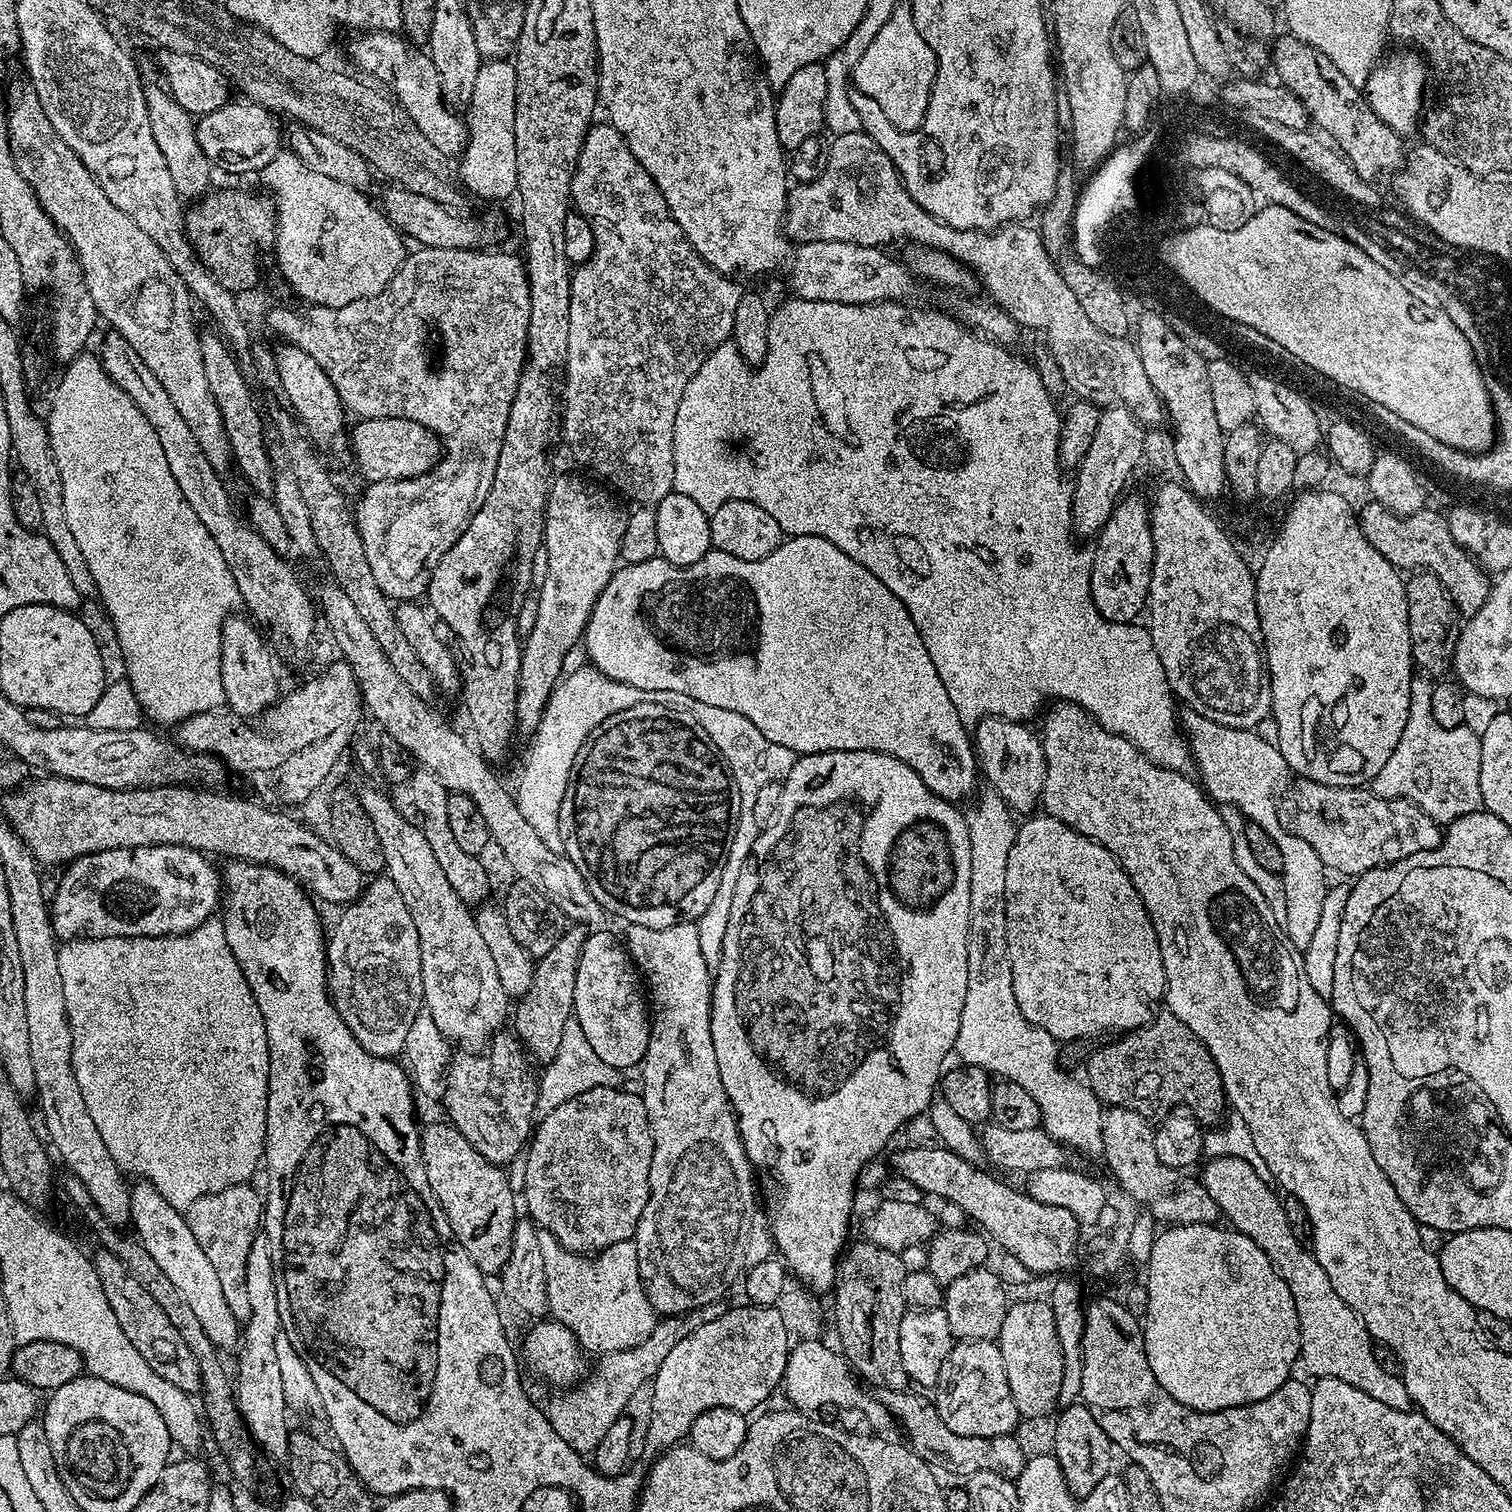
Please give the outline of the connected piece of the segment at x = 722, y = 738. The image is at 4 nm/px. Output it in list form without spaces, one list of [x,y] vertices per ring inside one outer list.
[[[694,700],[691,701],[690,711],[698,726],[702,726],[706,734],[710,734],[710,742],[724,759],[724,765],[728,767],[728,773],[732,775],[740,791],[740,817],[734,830],[734,838],[728,847],[722,882],[718,882],[718,890],[714,893],[710,906],[706,906],[706,914],[702,914],[699,920],[695,921],[706,966],[709,970],[715,970],[720,966],[722,942],[726,942],[730,902],[734,902],[734,886],[738,886],[738,874],[742,874],[742,866],[752,853],[754,842],[762,831],[758,822],[754,822],[754,798],[758,795],[758,790],[762,790],[762,786],[770,786],[770,782],[775,780],[783,782],[790,774],[798,754],[794,750],[786,750],[786,746],[778,746],[778,742],[770,742],[770,738],[766,738],[766,734],[762,734],[762,730],[758,730],[758,726],[750,722],[750,718],[742,718],[742,714],[734,714],[734,710],[722,710],[722,706],[706,706],[706,702]]]

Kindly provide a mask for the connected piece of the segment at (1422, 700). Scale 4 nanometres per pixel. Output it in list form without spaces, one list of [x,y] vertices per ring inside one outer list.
[[[1413,675],[1406,730],[1402,730],[1402,738],[1398,738],[1394,753],[1390,754],[1390,759],[1372,779],[1370,787],[1376,796],[1384,800],[1409,800],[1420,807],[1417,809],[1423,815],[1441,826],[1448,826],[1453,820],[1484,808],[1480,785],[1482,746],[1479,735],[1474,731],[1463,726],[1438,726],[1438,722],[1434,722],[1434,714],[1430,714],[1432,686],[1433,681],[1429,677]]]

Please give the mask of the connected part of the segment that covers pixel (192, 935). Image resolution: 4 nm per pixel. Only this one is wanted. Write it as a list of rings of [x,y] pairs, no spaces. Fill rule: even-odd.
[[[213,918],[202,922],[194,930],[182,936],[119,936],[101,940],[77,940],[71,945],[72,960],[61,959],[62,994],[66,998],[66,1014],[72,1035],[72,1065],[74,1078],[82,1089],[86,1110],[98,1126],[106,1150],[125,1174],[133,1172],[141,1181],[153,1184],[158,1194],[175,1208],[186,1210],[198,1198],[226,1190],[235,1184],[251,1181],[256,1167],[261,1167],[266,1138],[266,1102],[268,1101],[268,1043],[266,1026],[262,1022],[262,1010],[254,1002],[254,994],[234,958],[230,946],[226,946],[223,923]]]

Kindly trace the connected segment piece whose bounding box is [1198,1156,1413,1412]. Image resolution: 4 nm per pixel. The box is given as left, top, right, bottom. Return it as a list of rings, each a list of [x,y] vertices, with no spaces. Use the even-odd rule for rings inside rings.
[[[1214,1156],[1207,1163],[1198,1172],[1200,1183],[1204,1185],[1210,1198],[1218,1202],[1226,1220],[1228,1216],[1227,1223],[1235,1231],[1246,1234],[1246,1238],[1250,1238],[1250,1242],[1254,1242],[1254,1246],[1258,1246],[1258,1250],[1262,1250],[1262,1254],[1270,1258],[1278,1278],[1286,1282],[1294,1297],[1294,1310],[1298,1310],[1300,1327],[1299,1363],[1302,1368],[1304,1364],[1312,1378],[1325,1376],[1350,1382],[1350,1386],[1362,1390],[1362,1394],[1370,1394],[1370,1398],[1375,1398],[1394,1410],[1409,1411],[1413,1402],[1403,1379],[1386,1374],[1386,1370],[1382,1370],[1382,1366],[1374,1362],[1372,1335],[1366,1330],[1358,1314],[1354,1314],[1354,1310],[1350,1310],[1350,1306],[1346,1306],[1346,1302],[1342,1302],[1342,1298],[1334,1294],[1334,1285],[1330,1283],[1326,1270],[1322,1270],[1316,1260],[1316,1253],[1305,1247],[1294,1230],[1290,1230],[1284,1201],[1279,1195],[1276,1197],[1277,1189],[1242,1158]]]

